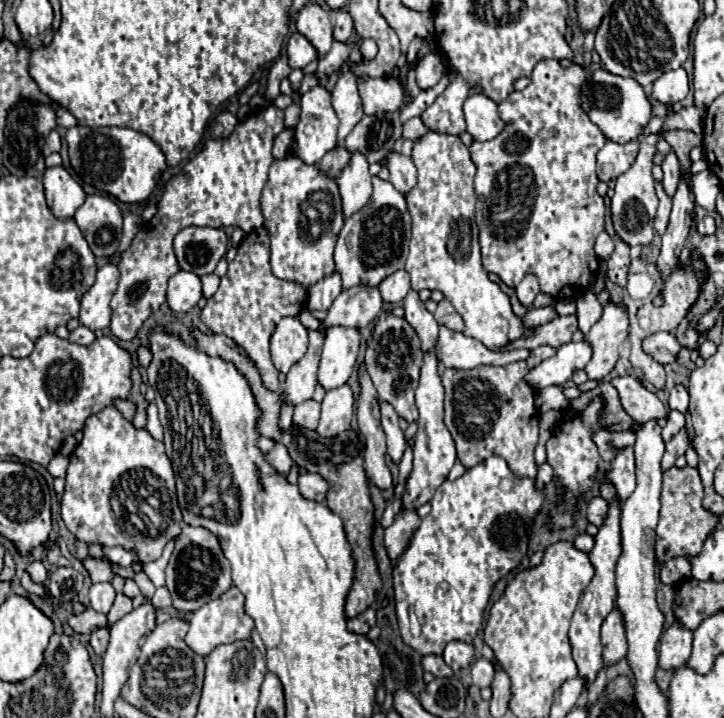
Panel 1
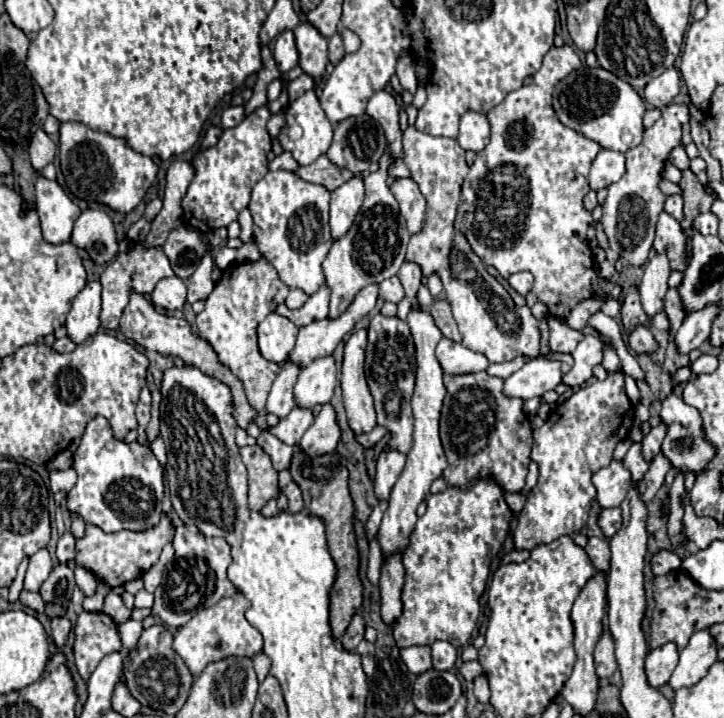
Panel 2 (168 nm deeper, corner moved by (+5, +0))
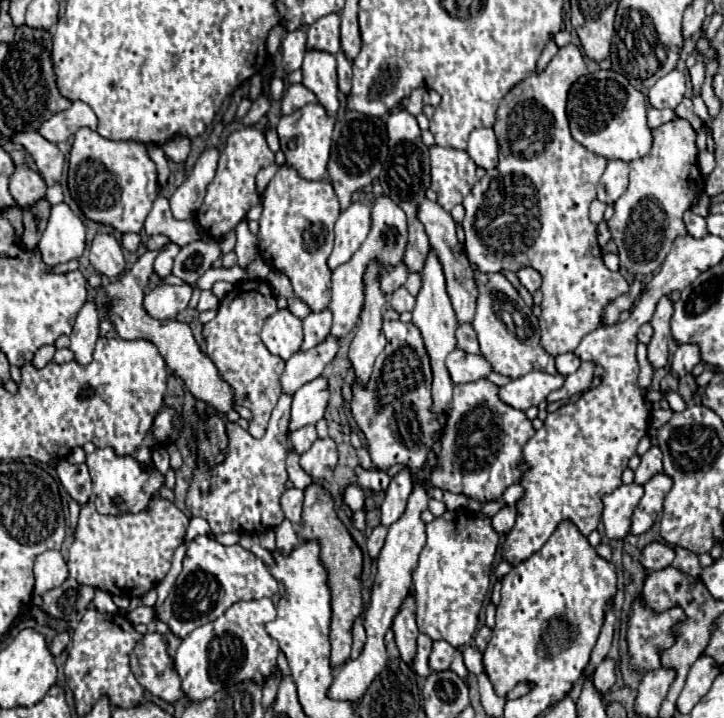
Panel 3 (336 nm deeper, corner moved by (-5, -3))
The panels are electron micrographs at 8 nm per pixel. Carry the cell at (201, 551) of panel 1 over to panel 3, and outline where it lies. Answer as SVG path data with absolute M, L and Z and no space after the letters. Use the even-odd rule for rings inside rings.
M209 535L195 537L185 553L183 571L179 573L175 587L167 595L165 603L157 607L157 619L167 623L167 627L177 637L187 637L193 629L215 621L237 601L251 601L273 597L277 593L277 583L271 577L267 565L257 559L251 551L241 545L221 545Z

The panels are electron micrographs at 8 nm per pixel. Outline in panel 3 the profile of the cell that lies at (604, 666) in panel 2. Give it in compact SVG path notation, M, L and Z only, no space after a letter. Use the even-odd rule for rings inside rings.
M605 657L605 659L597 665L597 669L595 669L595 673L593 673L593 683L595 683L595 687L597 687L601 693L607 693L607 691L615 685L615 679L617 679L617 675L615 675L615 659Z

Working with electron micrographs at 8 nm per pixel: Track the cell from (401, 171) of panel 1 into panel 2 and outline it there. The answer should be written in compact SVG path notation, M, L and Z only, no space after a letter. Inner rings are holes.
M399 178L391 186L391 192L397 198L397 202L401 206L401 214L407 220L407 230L411 234L421 232L421 228L425 224L425 208L427 208L427 204L425 204L425 198L423 198L419 186L409 178Z

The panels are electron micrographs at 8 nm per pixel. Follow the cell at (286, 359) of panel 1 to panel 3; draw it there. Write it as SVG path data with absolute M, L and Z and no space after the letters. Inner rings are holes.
M279 309L273 317L267 319L261 331L261 341L269 349L269 353L289 359L293 353L301 349L303 343L303 329L301 329L301 319L295 317L287 309Z

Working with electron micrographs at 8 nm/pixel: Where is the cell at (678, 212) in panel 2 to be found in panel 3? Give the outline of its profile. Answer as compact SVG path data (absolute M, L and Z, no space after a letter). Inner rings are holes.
M687 209L683 213L683 221L685 221L685 227L687 227L687 233L693 235L693 237L703 237L707 235L707 227L705 227L705 219L695 215L691 209Z

